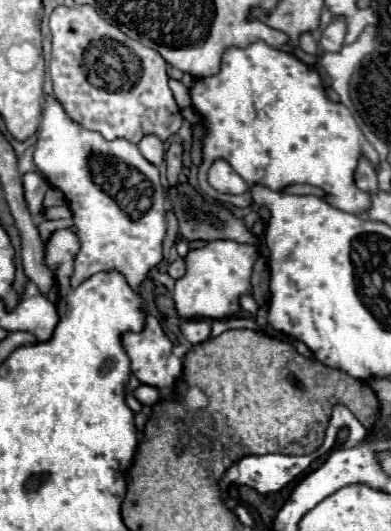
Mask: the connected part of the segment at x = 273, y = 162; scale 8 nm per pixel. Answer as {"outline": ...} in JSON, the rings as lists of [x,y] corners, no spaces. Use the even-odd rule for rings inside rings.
{"outline":[[[255,41],[249,47],[229,47],[223,53],[221,69],[217,75],[197,79],[191,87],[191,107],[203,117],[203,163],[199,165],[199,187],[205,195],[233,205],[233,207],[249,207],[251,193],[243,195],[223,195],[207,185],[207,169],[215,159],[227,159],[235,171],[247,181],[247,185],[265,185],[273,191],[281,191],[287,185],[309,183],[321,187],[327,193],[327,203],[347,213],[363,213],[369,207],[369,195],[357,187],[353,187],[353,167],[357,167],[357,151],[367,151],[369,143],[365,143],[365,135],[357,127],[351,113],[341,105],[333,103],[325,95],[323,81],[319,73],[299,61],[297,57],[277,51],[269,47],[265,41]]]}

